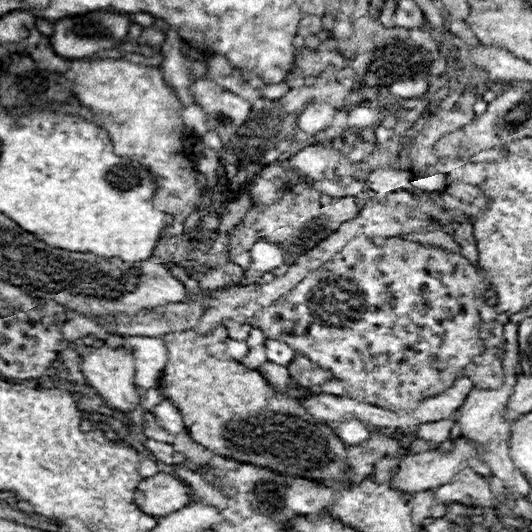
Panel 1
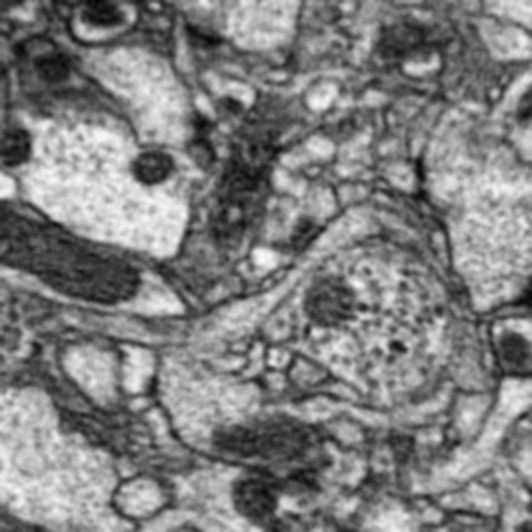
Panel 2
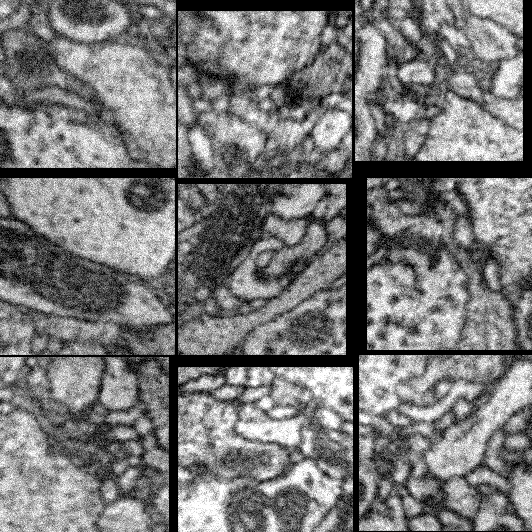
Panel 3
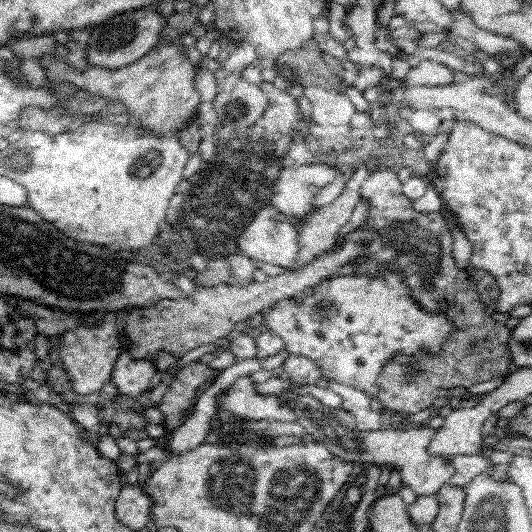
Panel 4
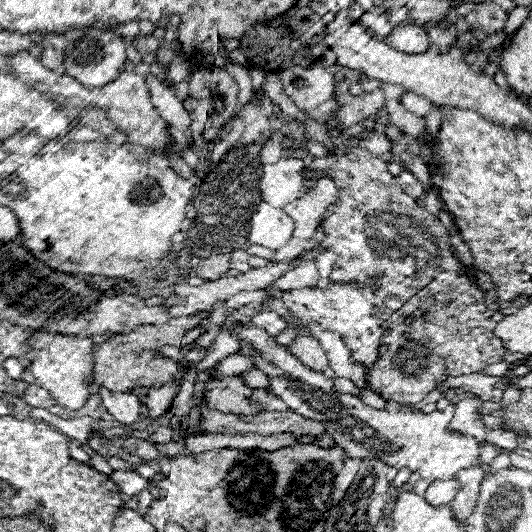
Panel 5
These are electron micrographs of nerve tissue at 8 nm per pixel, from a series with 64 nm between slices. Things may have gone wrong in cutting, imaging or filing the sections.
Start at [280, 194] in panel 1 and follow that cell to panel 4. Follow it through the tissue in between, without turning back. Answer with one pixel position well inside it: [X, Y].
[333, 191]

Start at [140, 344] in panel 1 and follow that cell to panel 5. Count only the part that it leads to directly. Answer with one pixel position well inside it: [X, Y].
[124, 408]

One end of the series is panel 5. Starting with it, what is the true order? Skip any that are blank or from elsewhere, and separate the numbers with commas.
5, 4, 3, 2, 1

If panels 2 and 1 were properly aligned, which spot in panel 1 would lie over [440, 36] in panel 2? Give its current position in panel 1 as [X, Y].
[425, 57]

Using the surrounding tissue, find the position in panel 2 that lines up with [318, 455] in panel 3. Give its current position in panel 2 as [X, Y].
[338, 435]

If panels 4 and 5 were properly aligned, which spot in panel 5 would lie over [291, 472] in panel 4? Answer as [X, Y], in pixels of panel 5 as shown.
[307, 469]

